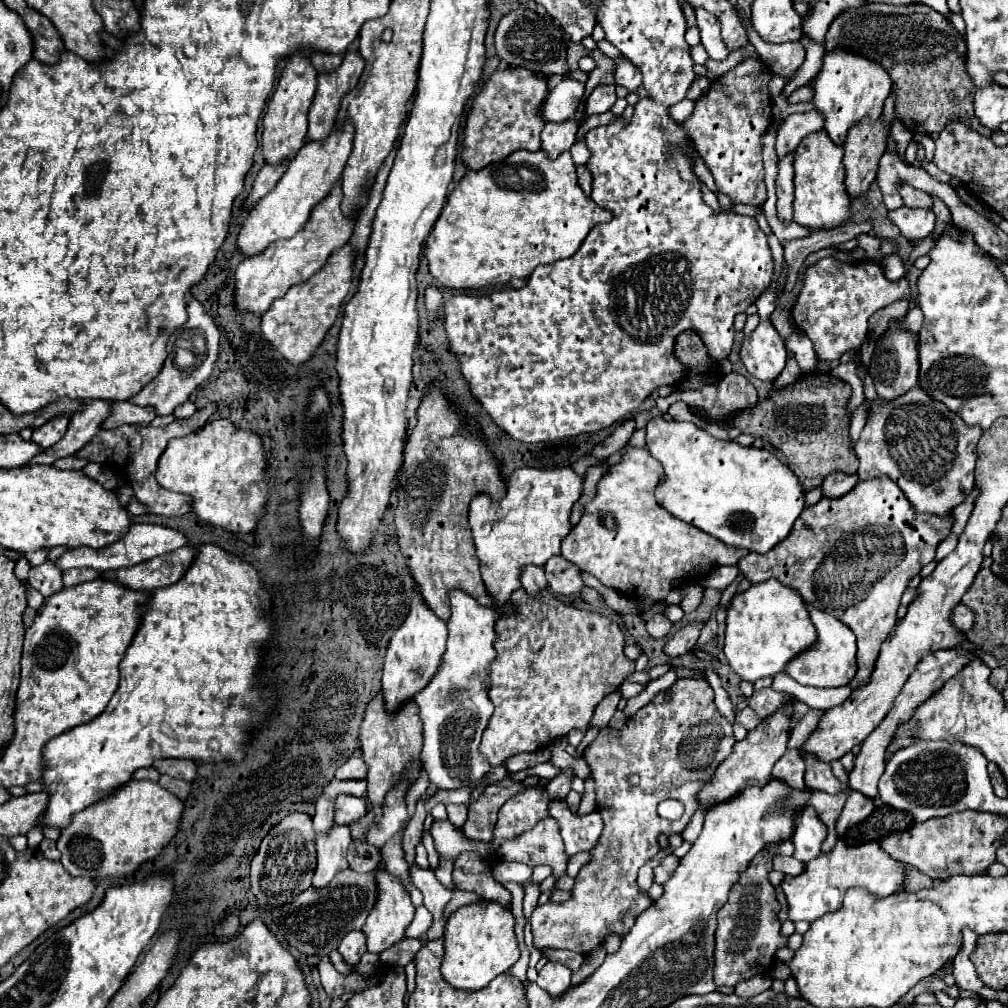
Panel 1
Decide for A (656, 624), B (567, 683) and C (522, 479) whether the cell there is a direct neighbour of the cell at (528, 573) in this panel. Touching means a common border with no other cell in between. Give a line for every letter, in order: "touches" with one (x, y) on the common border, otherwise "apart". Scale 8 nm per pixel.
A: apart
B: touches (531, 594)
C: touches (523, 568)

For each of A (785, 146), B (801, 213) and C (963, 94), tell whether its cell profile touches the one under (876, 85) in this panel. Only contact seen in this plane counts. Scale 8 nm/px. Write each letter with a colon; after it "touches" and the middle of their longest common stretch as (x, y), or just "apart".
A: touches (822, 114)
B: touches (830, 139)
C: touches (869, 59)

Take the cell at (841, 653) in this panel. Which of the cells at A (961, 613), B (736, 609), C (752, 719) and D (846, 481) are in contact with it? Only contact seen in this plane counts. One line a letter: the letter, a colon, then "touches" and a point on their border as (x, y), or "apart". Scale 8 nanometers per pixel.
A: apart
B: touches (812, 645)
C: apart
D: apart

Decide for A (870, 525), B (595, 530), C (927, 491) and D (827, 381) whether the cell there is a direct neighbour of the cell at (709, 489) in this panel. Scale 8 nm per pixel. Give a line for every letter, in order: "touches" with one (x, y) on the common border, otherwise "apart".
A: touches (782, 539)
B: touches (678, 517)
C: apart
D: touches (794, 473)

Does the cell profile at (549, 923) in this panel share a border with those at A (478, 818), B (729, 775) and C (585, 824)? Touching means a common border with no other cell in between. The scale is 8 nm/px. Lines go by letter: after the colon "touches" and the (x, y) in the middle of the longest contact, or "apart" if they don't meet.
A: apart
B: touches (713, 774)
C: touches (601, 830)

